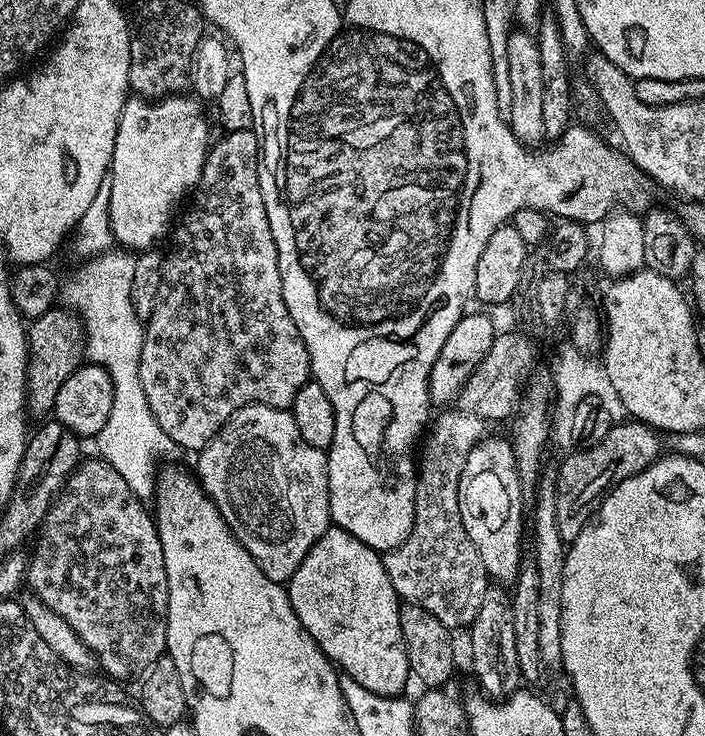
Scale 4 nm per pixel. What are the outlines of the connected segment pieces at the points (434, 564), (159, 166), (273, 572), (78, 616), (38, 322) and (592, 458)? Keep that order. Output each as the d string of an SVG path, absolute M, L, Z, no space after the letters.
M452 410L441 411L444 413L431 421L430 435L423 441L424 453L418 456L416 503L410 534L396 548L383 553L382 567L388 575L388 584L394 586L403 603L417 604L422 606L422 610L430 610L430 614L450 630L464 630L472 625L474 618L478 618L478 606L482 606L482 597L490 587L490 581L478 550L474 550L474 542L470 542L470 534L466 534L466 526L462 526L462 514L458 510L458 482L466 454L477 440L484 439L486 435L486 421L459 410L448 411Z
M136 94L124 101L124 109L114 138L110 179L106 184L110 190L108 213L112 238L121 249L148 250L156 246L164 235L165 239L177 215L176 207L179 206L180 199L184 195L185 199L200 181L208 157L210 139L208 140L208 120L204 117L204 108L199 103L203 104L192 94L171 94L159 99L145 99Z
M251 404L242 406L242 410L231 416L215 438L199 449L197 456L200 457L194 467L195 475L204 493L218 506L238 542L246 546L266 578L287 585L294 570L302 566L302 558L310 554L310 546L314 546L332 524L327 451L310 446L310 442L302 439L291 411L265 404Z
M99 458L81 459L71 476L68 477L64 487L61 488L60 495L53 500L51 508L48 509L46 518L38 529L40 541L36 544L36 553L31 553L28 562L27 587L36 593L39 600L46 602L46 606L50 606L50 610L54 610L54 614L58 614L58 618L64 619L66 626L70 626L70 630L74 630L74 634L78 634L78 638L82 638L82 642L86 642L86 646L96 656L97 665L101 669L105 668L109 672L105 673L116 682L135 681L142 674L142 670L146 670L146 666L150 666L150 662L165 655L168 646L166 642L168 583L166 582L166 566L162 558L162 542L158 538L153 513L149 509L147 512L144 508L147 508L145 501L136 497L134 490L130 490L130 486L126 486L122 474L118 474L118 470L114 470L114 466L110 466Z
M55 306L41 317L33 319L27 325L28 330L28 402L33 417L47 417L54 406L54 398L58 398L58 390L62 382L74 374L74 370L85 363L86 360L86 337L84 324L75 312L64 306Z
M624 418L624 421L613 423L612 429L598 442L598 446L589 448L578 448L569 451L569 456L561 462L560 468L555 469L556 473L556 517L558 518L558 534L564 539L565 545L573 544L578 538L581 530L588 525L588 521L596 514L602 501L608 497L608 493L614 491L626 478L646 470L654 461L660 459L662 449L660 449L661 433L644 424L641 420Z

